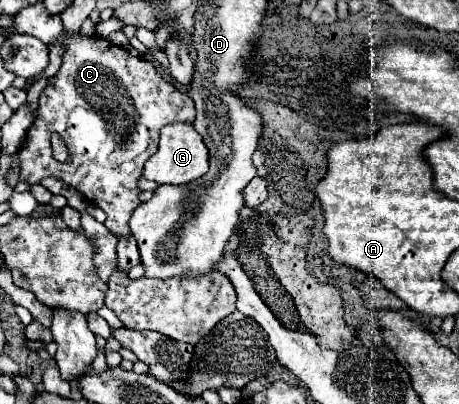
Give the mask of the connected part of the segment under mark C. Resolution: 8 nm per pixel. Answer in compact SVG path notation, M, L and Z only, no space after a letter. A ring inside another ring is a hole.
M64 31L58 41L66 43L64 63L60 71L56 73L54 81L42 91L40 101L38 101L38 117L26 135L22 149L18 151L20 181L34 185L46 177L60 179L68 187L78 189L78 193L88 203L98 205L108 215L104 225L112 229L114 235L130 237L132 235L130 225L128 225L130 215L138 205L142 205L140 201L142 189L138 187L138 179L142 175L142 169L148 157L156 153L158 133L164 125L174 123L174 121L192 123L196 119L194 101L186 93L178 91L174 85L170 85L152 61L130 55L122 47L110 47L106 39L80 37L78 33L68 35ZM54 133L58 133L68 147L70 157L66 163L56 161L52 155L50 137Z

